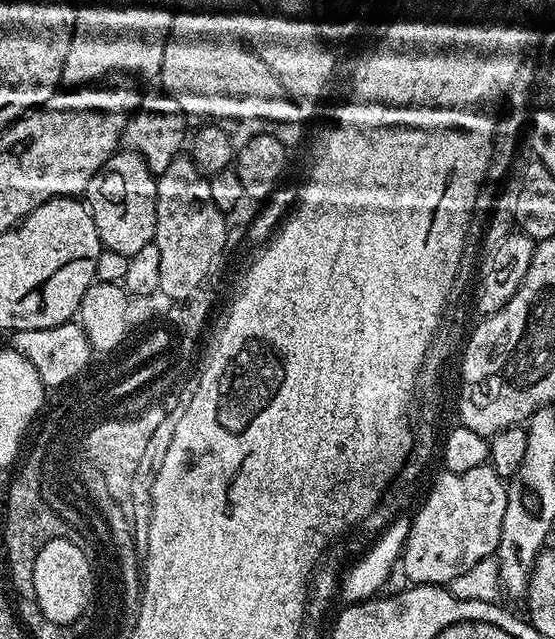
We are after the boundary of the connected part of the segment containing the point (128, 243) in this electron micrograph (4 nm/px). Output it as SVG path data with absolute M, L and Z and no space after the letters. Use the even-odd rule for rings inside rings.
M118 151L87 183L83 200L88 205L104 248L130 257L143 247L154 244L157 236L157 177L132 151Z

